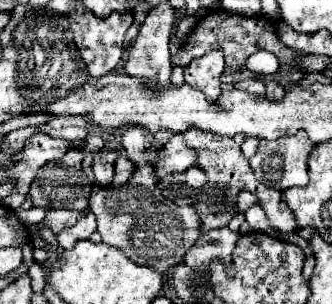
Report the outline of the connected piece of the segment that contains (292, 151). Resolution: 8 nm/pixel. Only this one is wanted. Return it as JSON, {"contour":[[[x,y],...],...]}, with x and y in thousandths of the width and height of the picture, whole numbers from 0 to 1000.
{"contour":[[[892,438],[886,451],[843,451],[825,464],[783,464],[777,503],[753,523],[753,549],[771,576],[771,589],[795,609],[831,615],[837,628],[855,628],[886,609],[928,609],[928,510],[946,490],[946,470],[916,438]]]}

